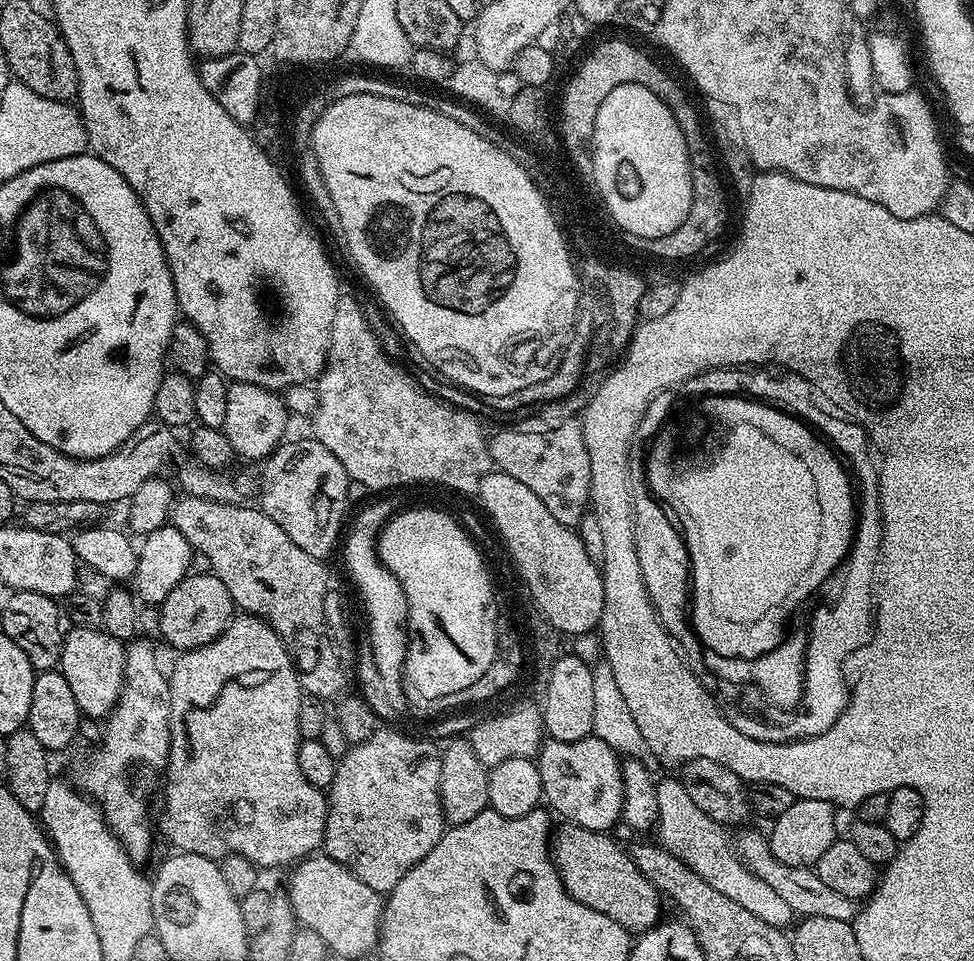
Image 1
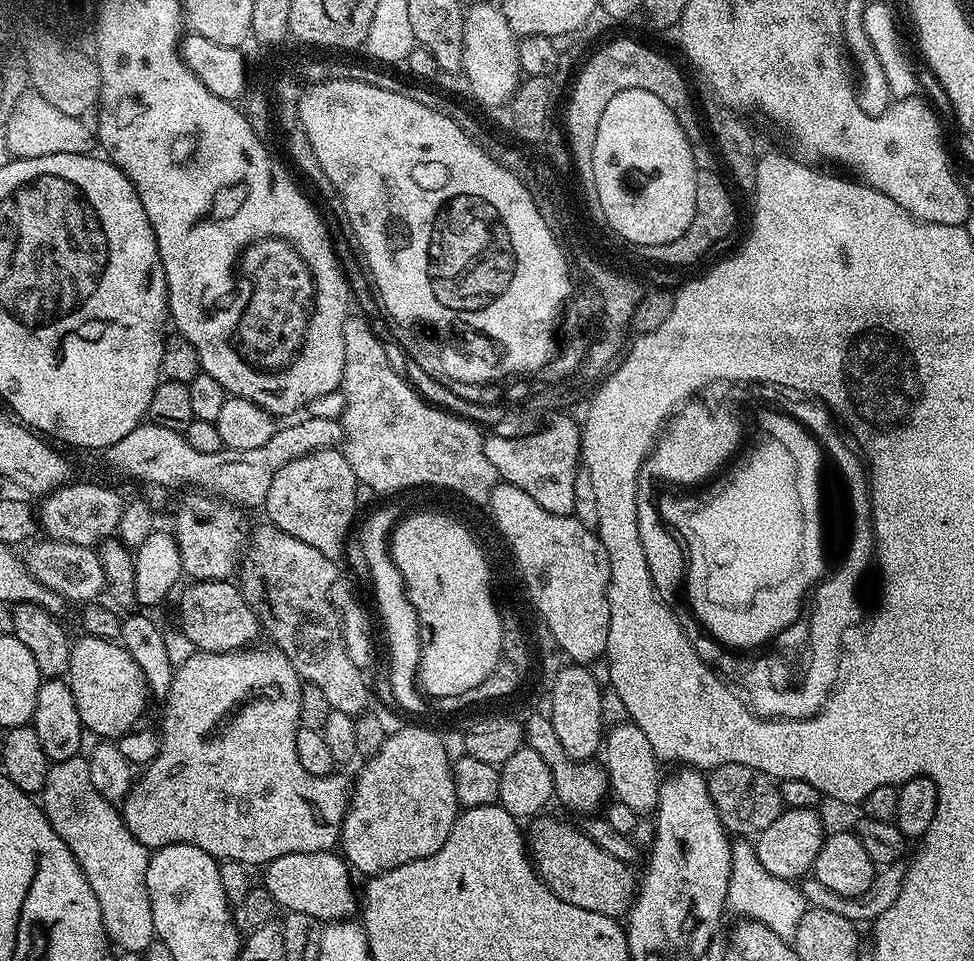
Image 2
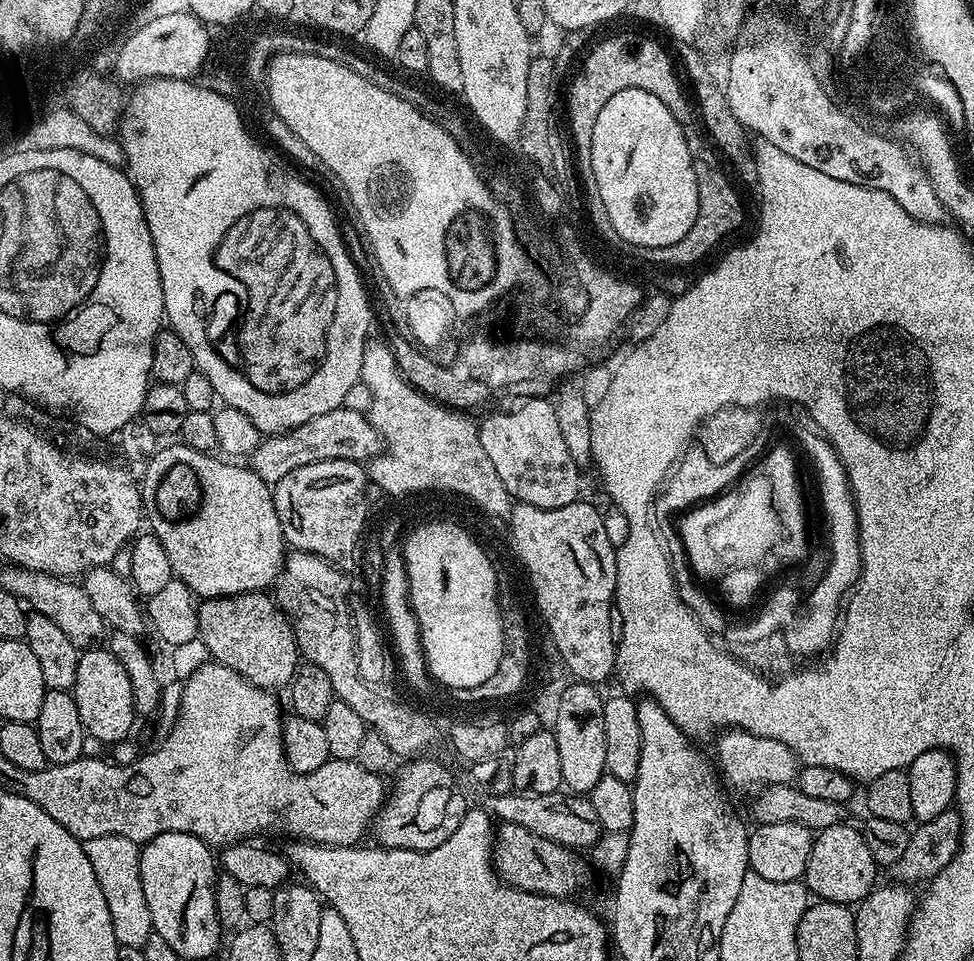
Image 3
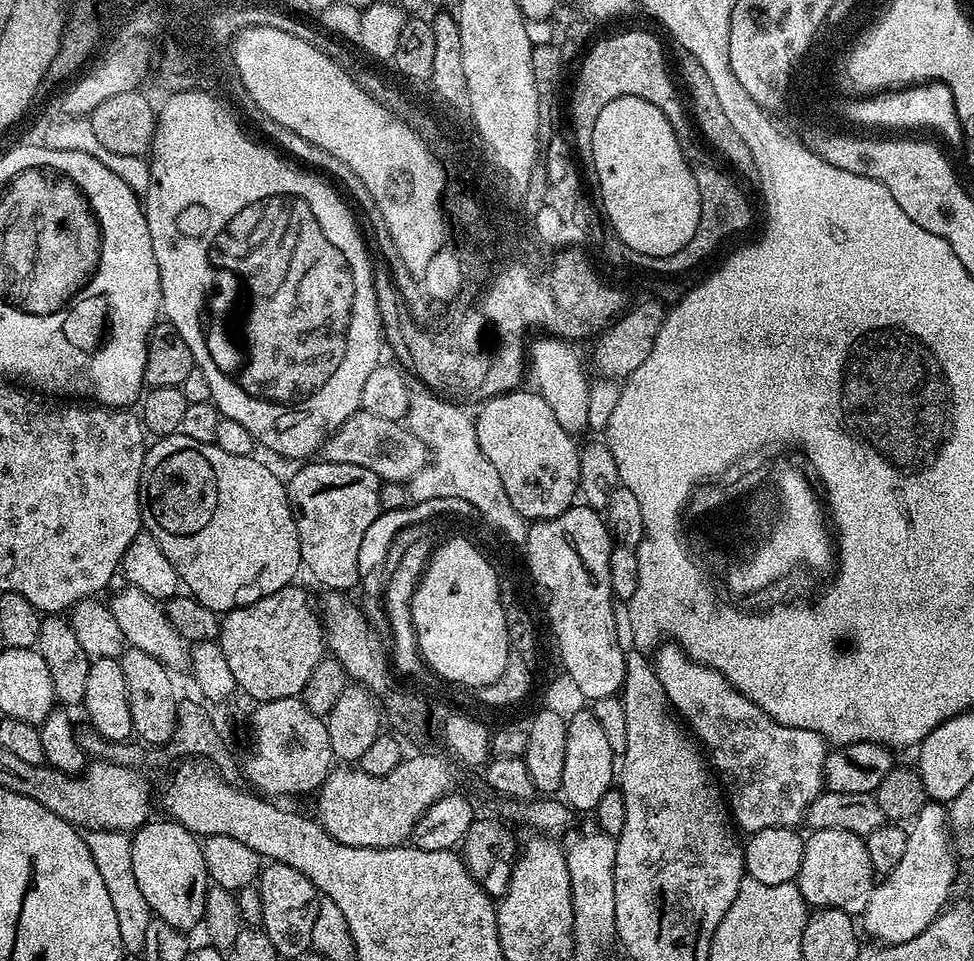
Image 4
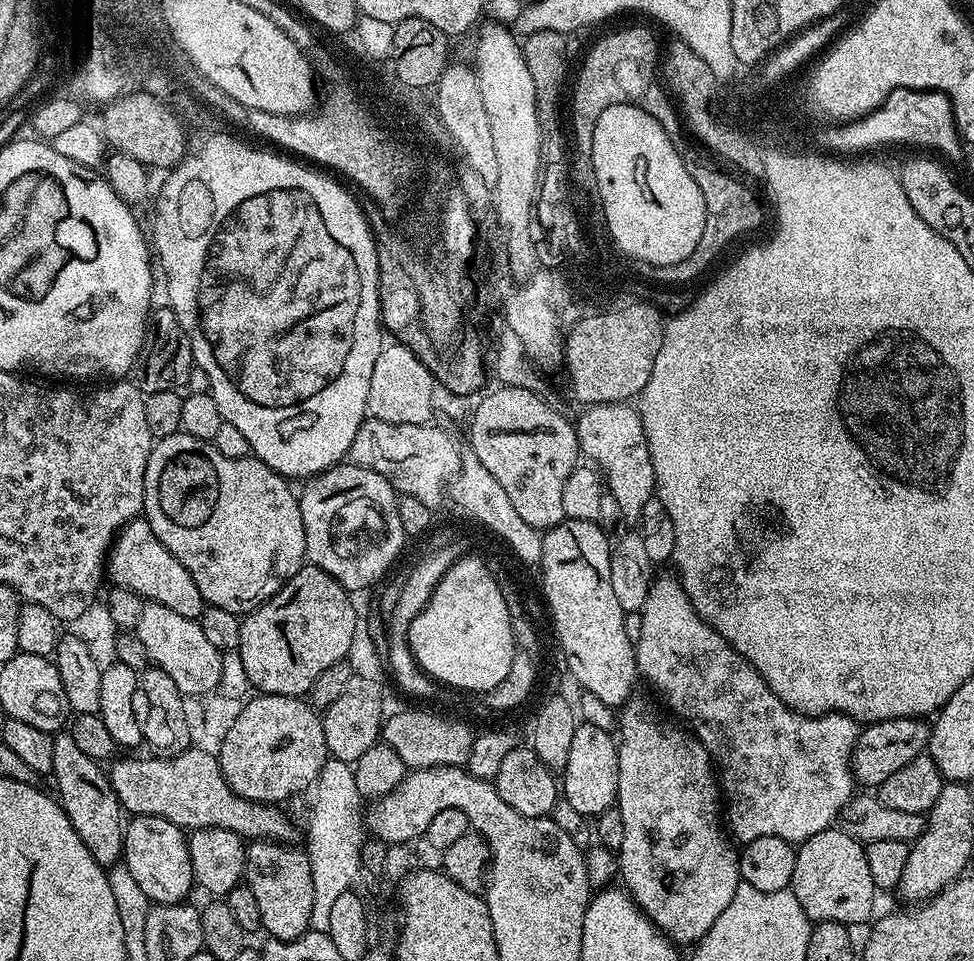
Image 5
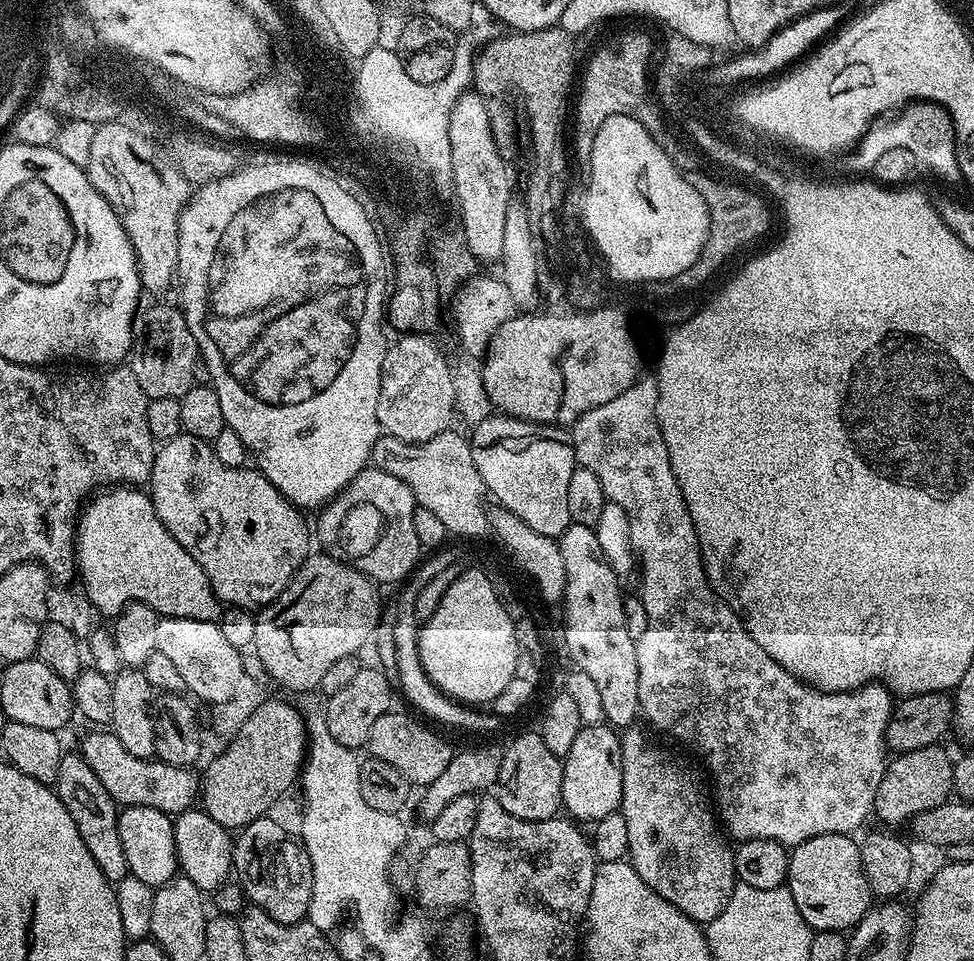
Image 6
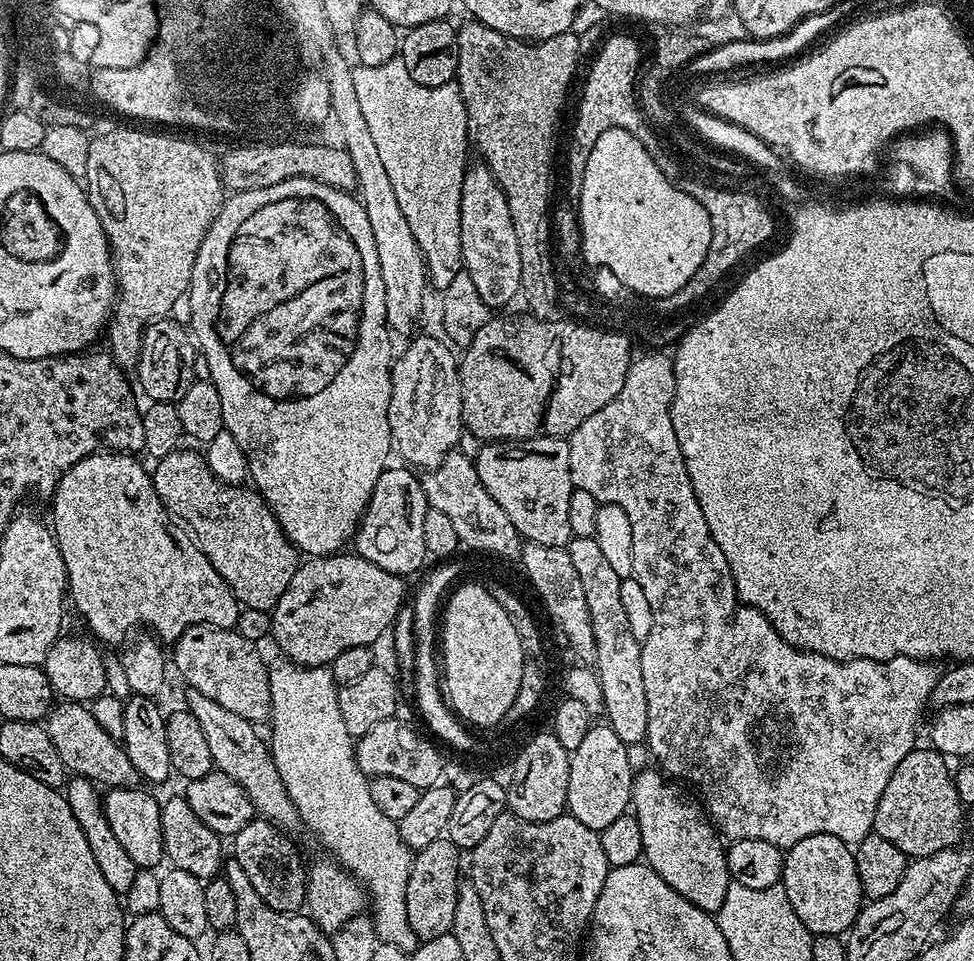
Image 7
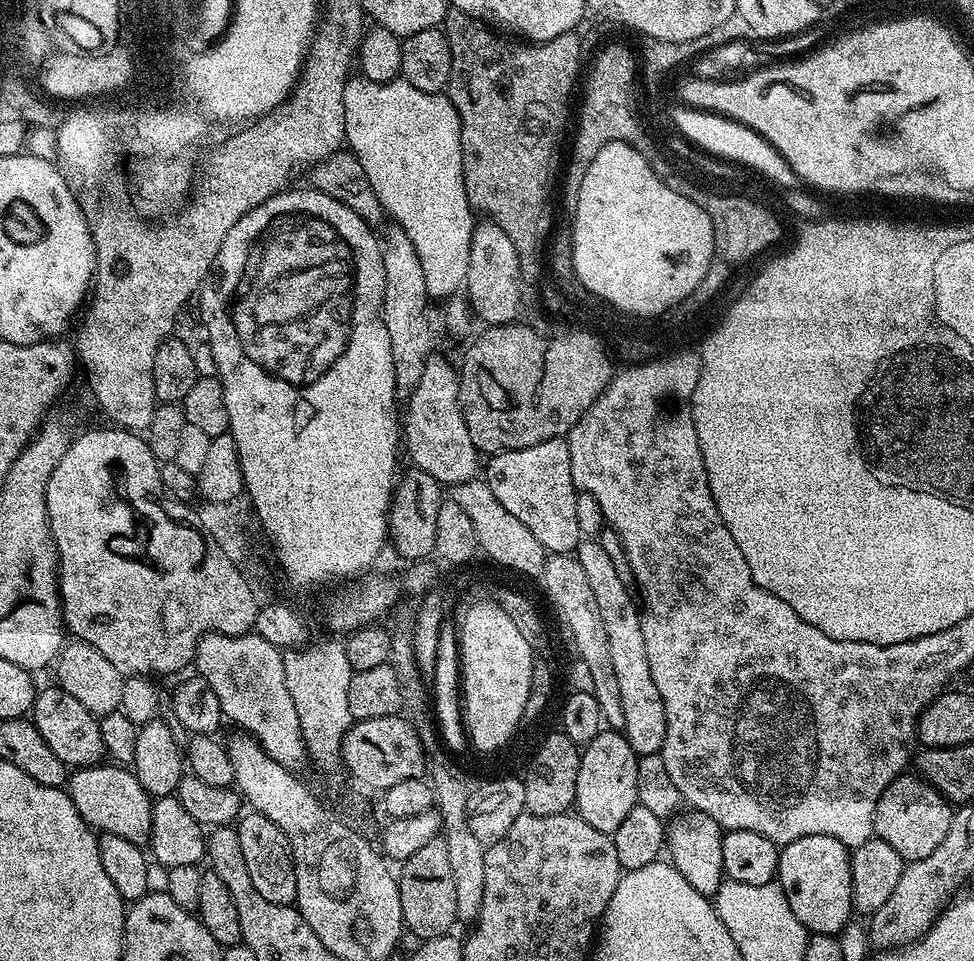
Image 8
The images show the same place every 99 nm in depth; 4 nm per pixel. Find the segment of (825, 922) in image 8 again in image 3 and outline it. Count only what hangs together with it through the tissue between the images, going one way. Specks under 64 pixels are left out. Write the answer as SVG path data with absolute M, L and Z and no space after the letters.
M841 822L815 833L802 879L816 900L855 906L877 887L876 872L878 866L874 858L870 858L863 831L859 827L851 828L848 822Z

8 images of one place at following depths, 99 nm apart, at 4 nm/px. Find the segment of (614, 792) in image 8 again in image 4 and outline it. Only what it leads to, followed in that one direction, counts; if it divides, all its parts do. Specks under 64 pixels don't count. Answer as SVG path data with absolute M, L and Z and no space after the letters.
M576 710L567 717L568 729L566 730L566 766L562 769L562 786L560 792L569 808L577 813L591 813L598 806L602 794L606 794L608 789L614 784L614 764L612 759L614 753L610 746L610 741L606 739L606 733L602 730L602 725L598 718L590 710Z

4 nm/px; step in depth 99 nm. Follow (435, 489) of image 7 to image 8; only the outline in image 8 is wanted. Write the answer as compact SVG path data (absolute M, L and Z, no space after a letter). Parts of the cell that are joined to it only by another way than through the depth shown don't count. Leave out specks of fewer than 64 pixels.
M483 479L467 480L464 484L455 485L451 489L450 498L470 518L479 551L485 552L493 560L493 565L507 568L512 574L521 569L537 573L543 568L546 553L538 538L534 538L534 534L530 534L530 530L526 530L526 526L522 526L522 522L518 522L518 518L514 518L514 514L510 514L506 506L498 502L498 498L494 498L494 490L490 490L490 486Z

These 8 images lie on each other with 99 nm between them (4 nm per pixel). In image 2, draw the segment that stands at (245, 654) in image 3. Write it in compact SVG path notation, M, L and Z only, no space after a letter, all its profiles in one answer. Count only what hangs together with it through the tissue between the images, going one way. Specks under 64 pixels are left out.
M231 579L227 580L198 580L189 583L189 588L180 596L180 623L178 628L186 638L193 643L196 650L202 652L232 652L255 645L262 636L262 627L254 610L246 602L239 587Z

